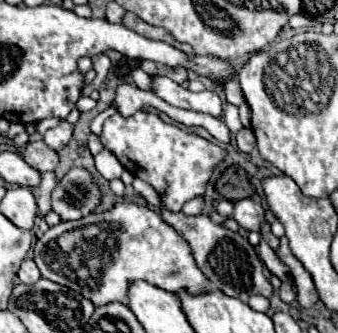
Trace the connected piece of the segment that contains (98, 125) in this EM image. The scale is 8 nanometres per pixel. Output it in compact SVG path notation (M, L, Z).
M108 107L108 109L104 109L102 113L98 113L98 115L94 117L94 121L92 121L92 133L100 135L100 131L102 131L102 123L104 123L110 115L114 115L114 113L116 113L114 107Z

